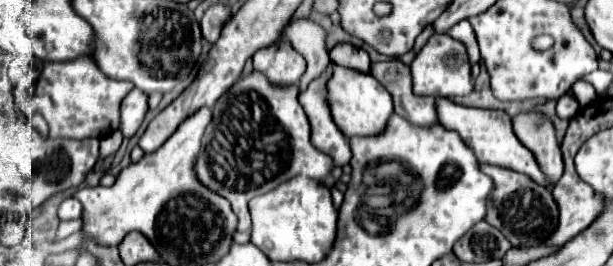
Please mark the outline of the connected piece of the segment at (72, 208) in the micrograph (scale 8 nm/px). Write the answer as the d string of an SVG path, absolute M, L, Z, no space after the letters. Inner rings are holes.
M74 197L66 199L66 201L58 207L58 217L60 217L62 221L66 221L66 219L78 219L80 215L82 215L82 205L80 205L80 201L74 199Z

